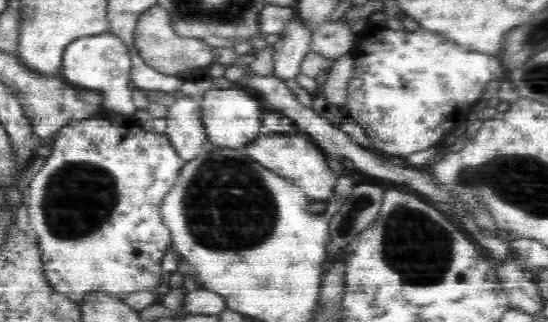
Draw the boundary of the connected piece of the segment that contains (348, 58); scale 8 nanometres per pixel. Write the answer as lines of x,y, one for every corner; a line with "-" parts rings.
352,50
338,57
332,64
328,79
320,88
320,99
336,105
342,111
346,110
344,104
350,93
349,82
355,74
354,66
356,66
356,57
352,55

